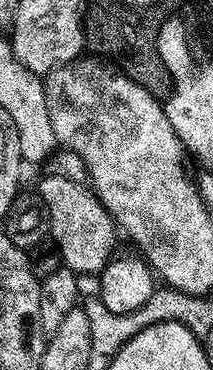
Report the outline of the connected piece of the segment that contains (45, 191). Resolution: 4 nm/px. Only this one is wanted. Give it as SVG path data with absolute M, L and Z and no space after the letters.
M43 175L41 179L37 191L44 201L44 208L48 213L48 228L50 224L50 232L58 243L57 251L65 267L79 274L101 273L115 255L116 225L110 211L98 201L97 195L85 183L77 184L68 178L47 175Z

